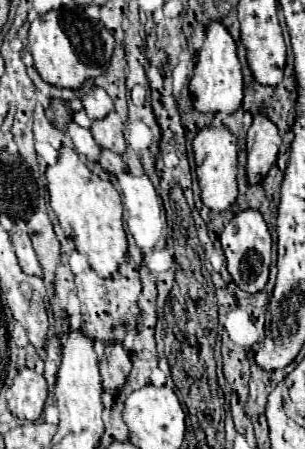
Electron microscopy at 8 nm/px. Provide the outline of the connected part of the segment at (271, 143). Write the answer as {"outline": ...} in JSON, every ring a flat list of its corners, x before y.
{"outline":[[257,116,247,134,247,162,245,162,245,178,247,184,261,184,261,180,269,174,269,170,277,162,277,152,281,146,281,136,277,126,265,118]]}

